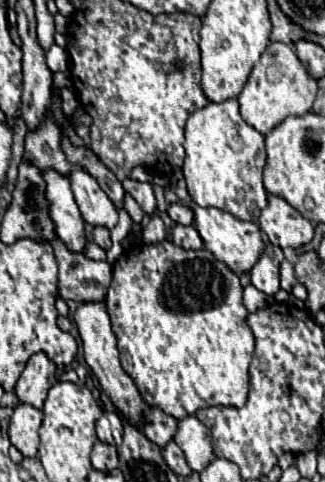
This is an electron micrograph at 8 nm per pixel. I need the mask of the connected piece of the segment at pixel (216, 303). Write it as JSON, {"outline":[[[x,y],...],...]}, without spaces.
{"outline":[[[171,241],[147,245],[147,243],[135,243],[123,251],[123,255],[113,265],[113,281],[107,289],[105,307],[113,323],[113,333],[117,337],[117,347],[121,353],[121,365],[127,371],[127,375],[135,381],[141,397],[149,407],[159,407],[163,413],[183,419],[189,415],[195,415],[197,409],[203,407],[215,407],[215,405],[231,405],[231,407],[243,407],[247,401],[249,391],[249,363],[253,357],[253,333],[247,325],[247,309],[243,305],[243,287],[239,283],[239,277],[225,265],[219,263],[207,249],[199,251],[185,251],[181,247],[175,247]]]}

